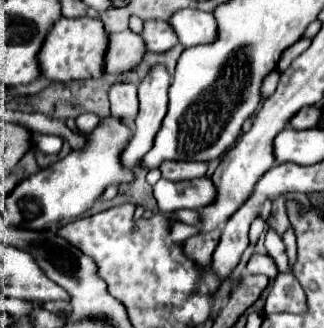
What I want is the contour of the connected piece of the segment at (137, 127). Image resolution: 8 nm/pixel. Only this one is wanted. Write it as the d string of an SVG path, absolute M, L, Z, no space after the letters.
M158 64L140 82L140 86L138 86L140 112L134 122L134 134L120 154L120 162L124 168L138 166L142 162L144 154L152 148L154 136L160 130L162 118L166 116L170 80L172 78L166 72L166 68Z

